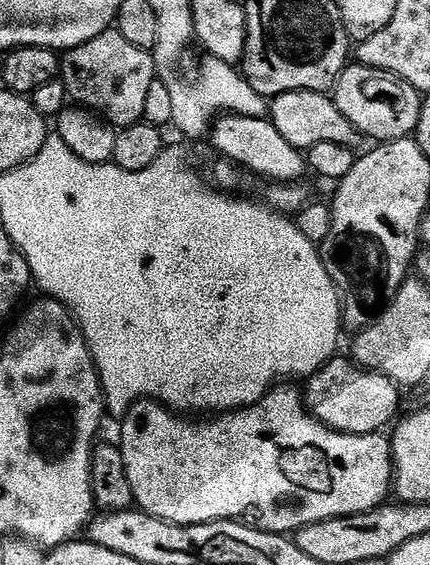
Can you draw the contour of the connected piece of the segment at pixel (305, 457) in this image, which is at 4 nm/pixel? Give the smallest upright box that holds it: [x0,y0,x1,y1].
[117,384,393,536]

